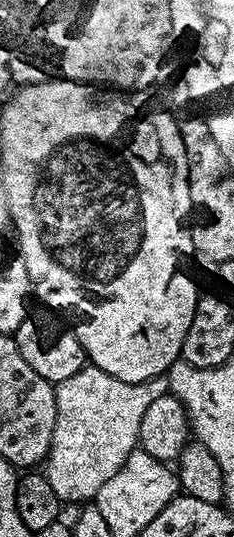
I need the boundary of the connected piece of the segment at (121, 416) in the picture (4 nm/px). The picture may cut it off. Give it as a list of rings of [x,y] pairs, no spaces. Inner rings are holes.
[[[92,364],[56,383],[55,432],[51,432],[51,448],[43,463],[43,473],[62,504],[83,504],[96,499],[99,488],[103,488],[103,484],[123,468],[123,460],[138,449],[139,423],[147,407],[167,393],[168,377],[128,382]]]

